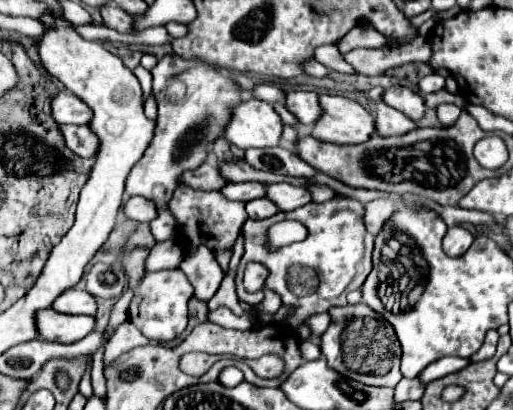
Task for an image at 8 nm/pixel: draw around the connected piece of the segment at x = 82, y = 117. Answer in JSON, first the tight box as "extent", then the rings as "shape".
{"extent":[52,89,92,125],"shape":[[[60,89],[60,93],[54,97],[52,111],[60,125],[88,125],[92,121],[92,109],[68,89]]]}

